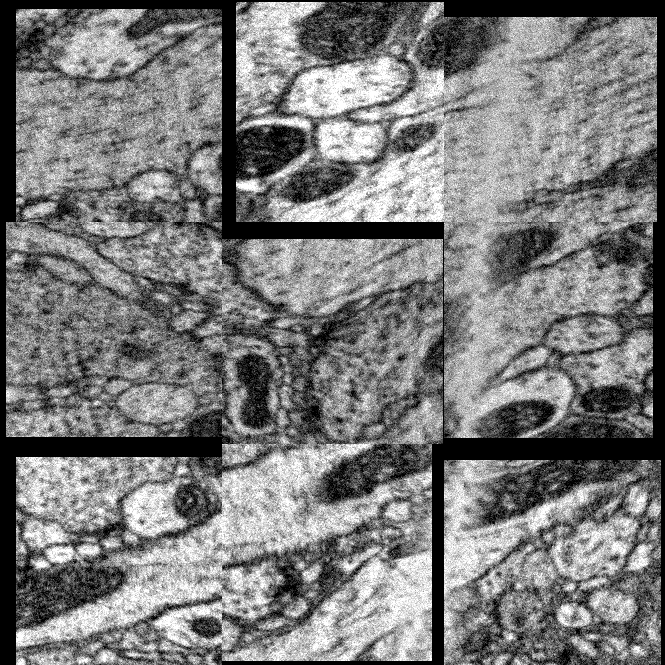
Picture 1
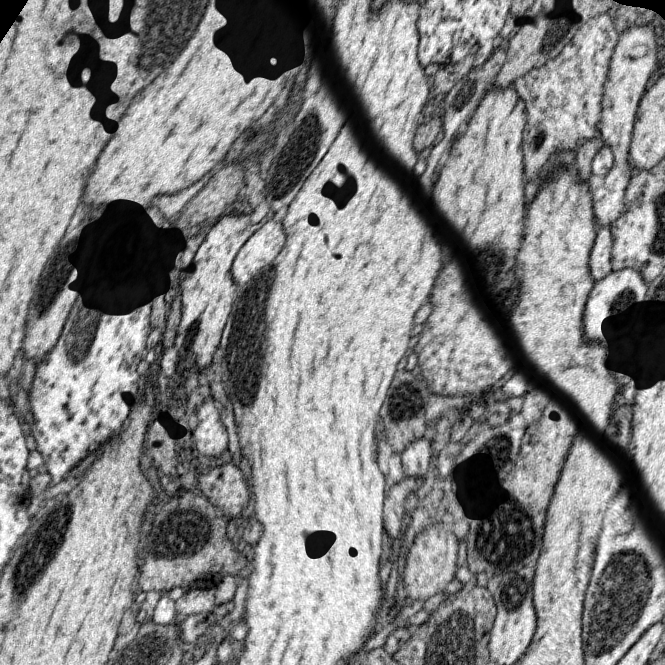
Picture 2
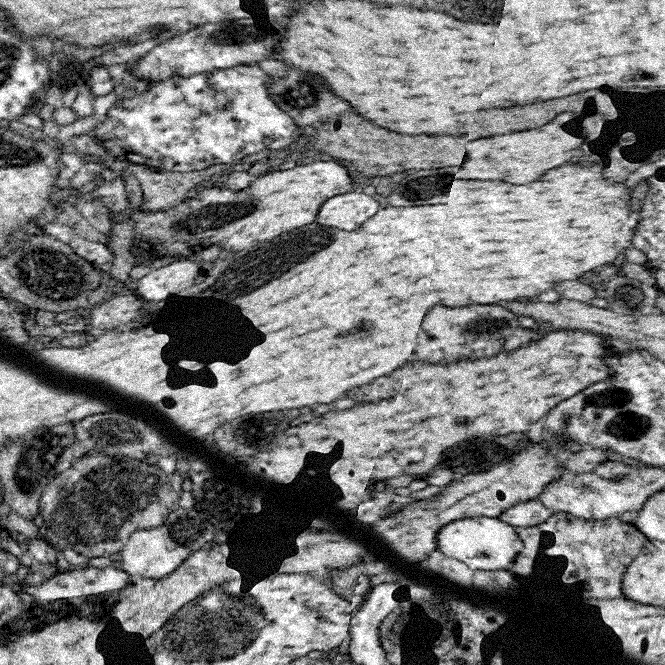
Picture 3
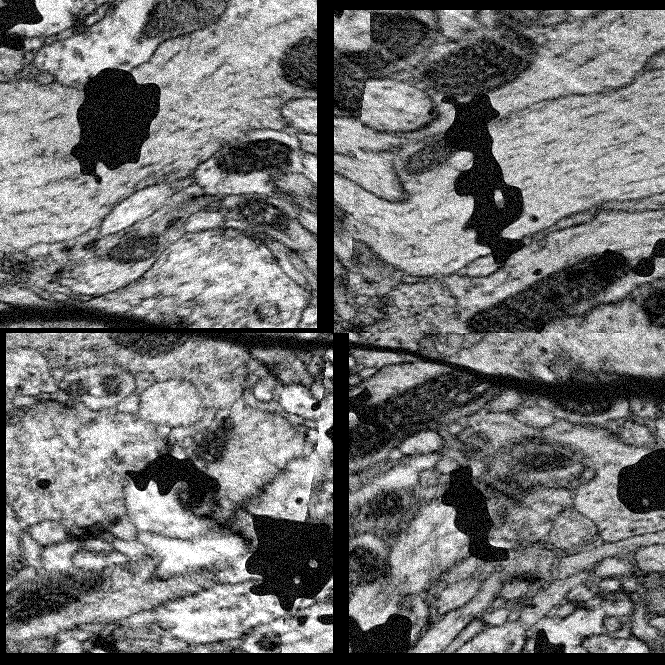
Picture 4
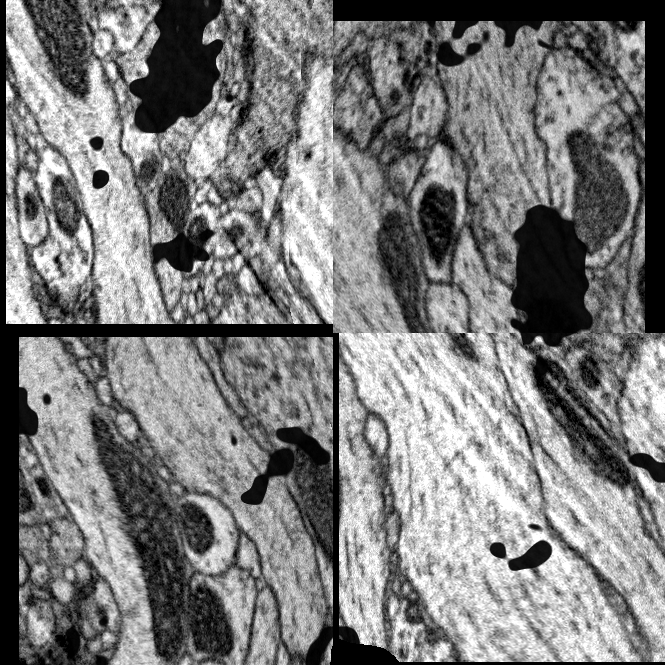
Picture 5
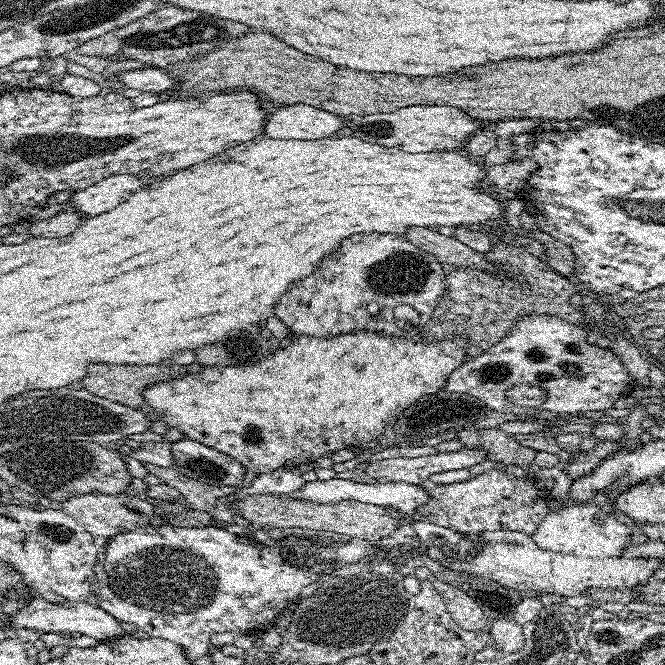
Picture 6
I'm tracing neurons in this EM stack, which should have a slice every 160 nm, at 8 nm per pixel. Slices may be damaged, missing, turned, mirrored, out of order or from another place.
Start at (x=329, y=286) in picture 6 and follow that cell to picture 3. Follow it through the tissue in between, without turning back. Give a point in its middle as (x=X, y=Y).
(x=446, y=334)

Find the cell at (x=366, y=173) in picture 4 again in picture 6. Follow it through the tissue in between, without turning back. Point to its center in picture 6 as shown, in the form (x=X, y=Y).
(x=303, y=122)

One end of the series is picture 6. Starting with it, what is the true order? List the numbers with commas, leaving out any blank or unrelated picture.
6, 3, 2, 5, 1, 4

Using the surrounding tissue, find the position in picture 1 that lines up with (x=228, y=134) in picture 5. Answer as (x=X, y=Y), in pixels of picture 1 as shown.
(x=140, y=383)

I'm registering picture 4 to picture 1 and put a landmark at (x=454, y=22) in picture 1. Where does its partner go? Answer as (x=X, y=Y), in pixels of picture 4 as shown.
(x=477, y=45)

